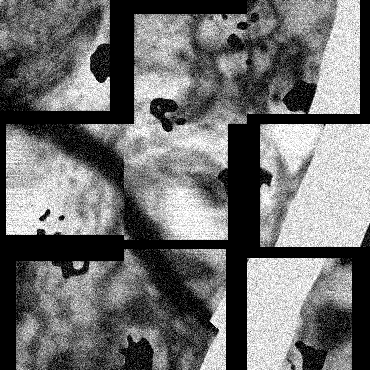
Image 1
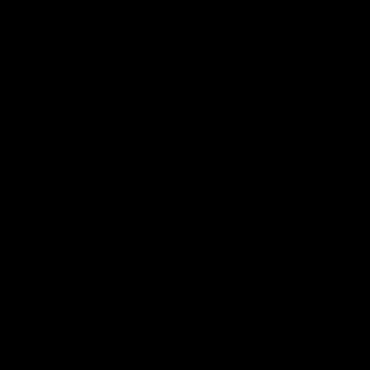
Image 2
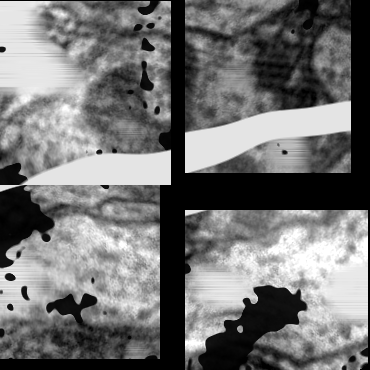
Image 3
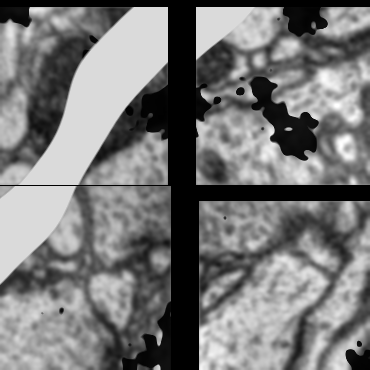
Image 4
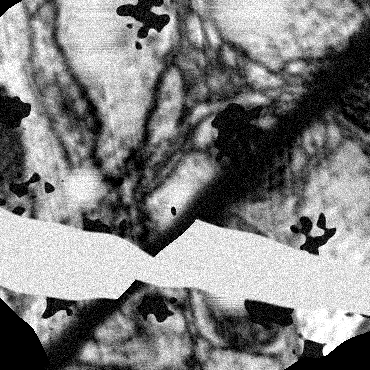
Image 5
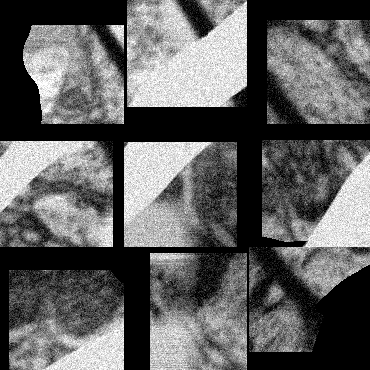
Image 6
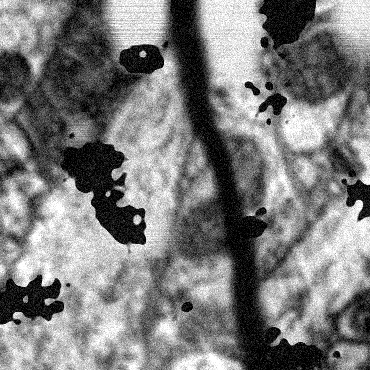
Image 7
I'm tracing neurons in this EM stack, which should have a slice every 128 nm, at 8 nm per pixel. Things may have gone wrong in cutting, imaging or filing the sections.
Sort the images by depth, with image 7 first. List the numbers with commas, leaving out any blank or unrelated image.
7, 3, 1, 6, 4, 5

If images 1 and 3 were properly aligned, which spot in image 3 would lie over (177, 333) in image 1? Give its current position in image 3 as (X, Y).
(298, 45)

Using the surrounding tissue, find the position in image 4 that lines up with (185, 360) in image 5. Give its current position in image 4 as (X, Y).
(286, 60)

